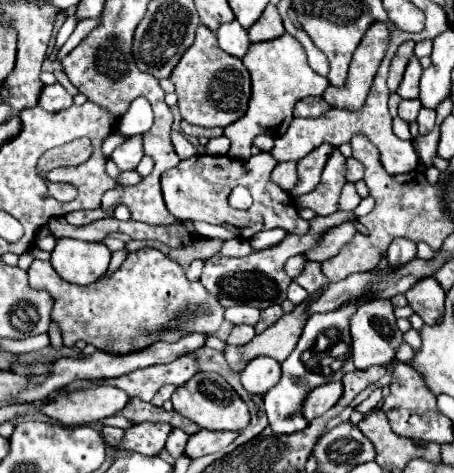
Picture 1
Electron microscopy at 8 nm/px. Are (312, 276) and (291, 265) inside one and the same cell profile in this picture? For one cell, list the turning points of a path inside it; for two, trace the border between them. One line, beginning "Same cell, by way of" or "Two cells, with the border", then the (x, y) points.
Two cells, with the border (294, 280), (297, 276), (300, 276), (300, 273), (302, 272), (302, 269), (304, 268), (304, 265), (307, 263), (307, 261)

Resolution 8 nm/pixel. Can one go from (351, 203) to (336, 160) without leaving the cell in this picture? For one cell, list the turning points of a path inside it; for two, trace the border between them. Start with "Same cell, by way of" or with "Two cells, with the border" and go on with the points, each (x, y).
Two cells, with the border (339, 210), (339, 200), (341, 197), (341, 192), (344, 188), (344, 185), (347, 182)

